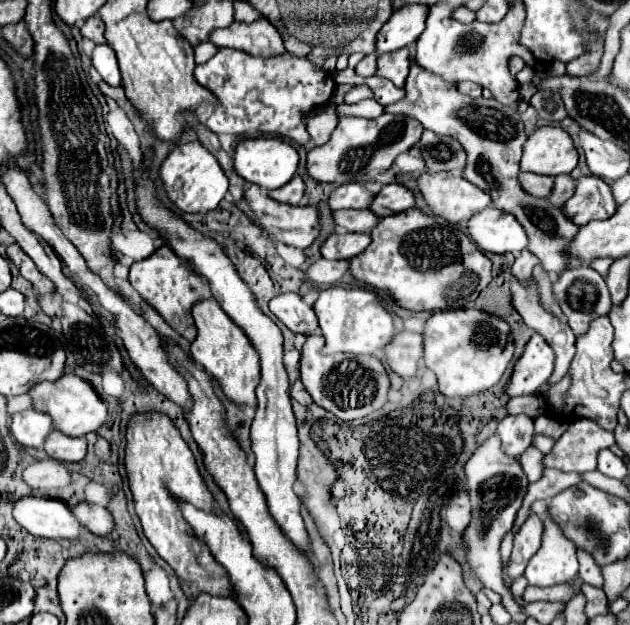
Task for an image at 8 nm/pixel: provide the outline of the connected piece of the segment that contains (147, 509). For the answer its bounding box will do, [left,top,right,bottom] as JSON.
[126,414,236,598]

